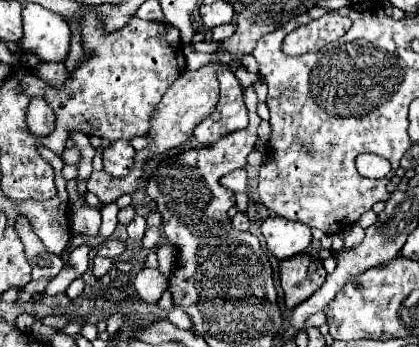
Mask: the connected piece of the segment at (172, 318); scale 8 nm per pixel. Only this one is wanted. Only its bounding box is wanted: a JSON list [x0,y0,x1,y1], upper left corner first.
[167,305,193,330]

